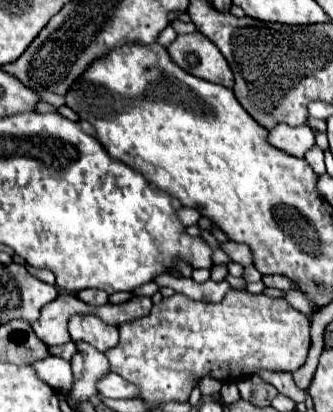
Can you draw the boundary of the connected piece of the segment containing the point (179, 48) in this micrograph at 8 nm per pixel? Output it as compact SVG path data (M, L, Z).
M195 31L187 35L177 35L177 39L167 47L167 51L171 59L179 63L179 67L187 73L229 89L233 87L233 73L223 53L203 33Z

